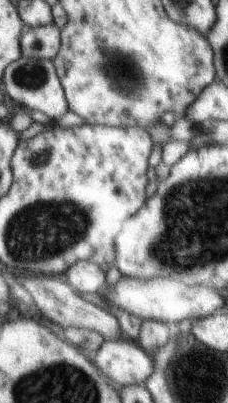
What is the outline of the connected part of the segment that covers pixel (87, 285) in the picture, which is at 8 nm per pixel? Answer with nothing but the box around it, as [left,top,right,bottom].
[64,260,106,293]

